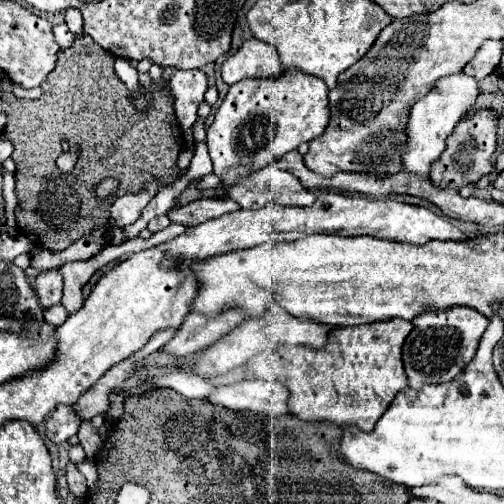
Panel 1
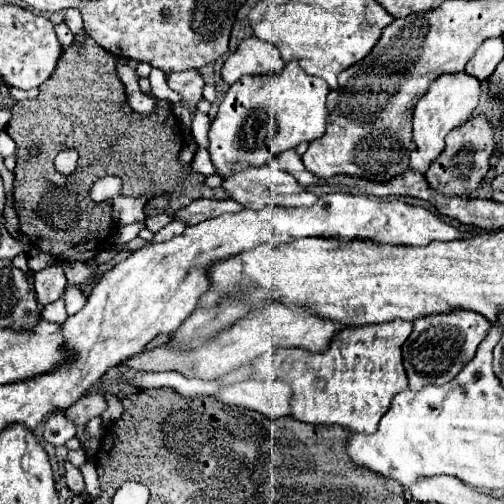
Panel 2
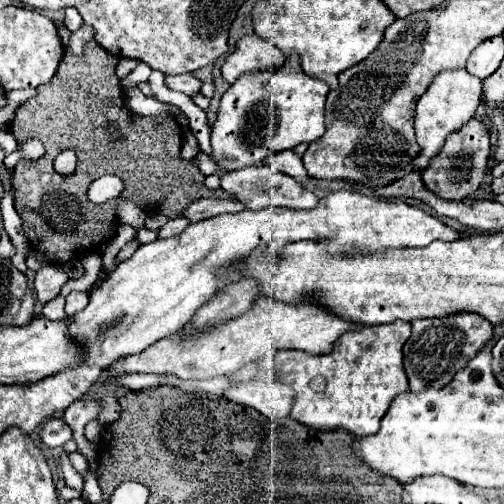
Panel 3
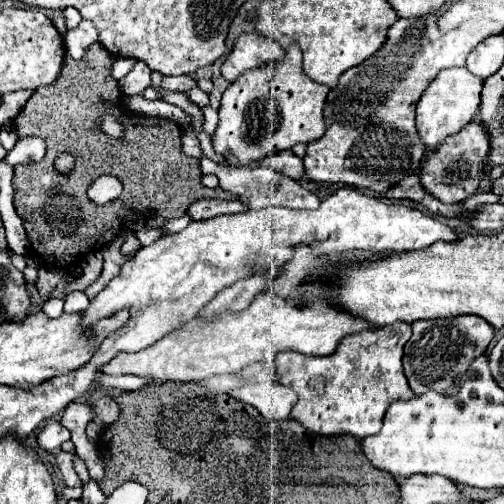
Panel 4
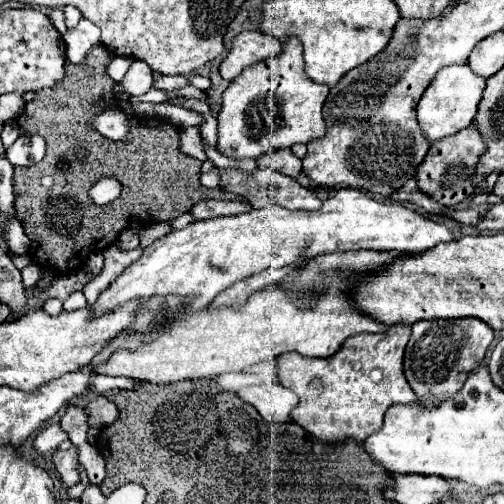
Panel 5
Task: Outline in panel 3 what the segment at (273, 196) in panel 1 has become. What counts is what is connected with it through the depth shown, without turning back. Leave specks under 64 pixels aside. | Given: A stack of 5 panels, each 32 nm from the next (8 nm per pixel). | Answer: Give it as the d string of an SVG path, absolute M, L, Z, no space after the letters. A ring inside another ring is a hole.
M200 152L196 156L196 166L200 172L204 172L204 176L210 174L218 174L222 180L222 188L228 190L228 194L232 194L238 202L242 202L246 208L250 210L262 210L266 206L286 206L286 208L314 208L318 204L318 196L308 192L302 184L298 184L292 176L278 172L276 168L272 168L270 164L264 166L248 166L242 170L234 170L234 172L220 172L220 168L210 160L210 156L206 152Z

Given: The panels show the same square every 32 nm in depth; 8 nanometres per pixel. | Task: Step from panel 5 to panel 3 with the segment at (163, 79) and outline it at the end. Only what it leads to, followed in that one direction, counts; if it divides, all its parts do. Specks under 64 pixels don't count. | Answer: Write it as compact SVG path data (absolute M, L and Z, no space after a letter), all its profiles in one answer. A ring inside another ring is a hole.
M184 72L184 74L166 76L166 86L172 88L172 90L178 90L182 94L186 94L188 98L194 98L196 94L200 94L202 80L198 80L192 72Z

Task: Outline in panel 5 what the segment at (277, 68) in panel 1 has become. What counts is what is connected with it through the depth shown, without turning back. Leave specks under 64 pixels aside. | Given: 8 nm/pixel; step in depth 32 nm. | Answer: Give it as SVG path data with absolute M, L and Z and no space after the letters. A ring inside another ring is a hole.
M260 30L242 32L234 38L232 50L228 52L226 60L220 64L220 76L232 82L244 68L268 60L272 56L278 56L280 50L282 44Z

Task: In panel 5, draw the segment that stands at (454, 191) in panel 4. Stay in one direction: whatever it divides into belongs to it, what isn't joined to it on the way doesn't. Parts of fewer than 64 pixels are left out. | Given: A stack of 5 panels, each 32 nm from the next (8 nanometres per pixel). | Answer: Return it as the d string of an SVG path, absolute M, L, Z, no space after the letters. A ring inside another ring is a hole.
M470 124L468 128L460 130L458 134L452 134L448 138L440 140L440 144L430 146L430 150L416 174L422 192L432 196L434 200L438 200L444 206L458 206L460 202L468 200L476 190L472 180L476 176L476 166L484 152L486 152L486 142L484 142L480 130L476 128L476 124Z

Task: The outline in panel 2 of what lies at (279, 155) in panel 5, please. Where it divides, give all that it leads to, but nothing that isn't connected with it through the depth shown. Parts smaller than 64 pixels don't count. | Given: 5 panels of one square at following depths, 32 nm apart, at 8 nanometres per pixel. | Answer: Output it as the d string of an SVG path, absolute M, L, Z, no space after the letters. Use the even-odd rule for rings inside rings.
M296 150L282 152L280 156L272 158L272 162L274 162L280 170L290 172L290 174L292 174L292 176L302 184L302 186L310 186L310 184L318 184L318 182L320 182L312 172L308 172L308 170L304 168L302 158L296 154Z

